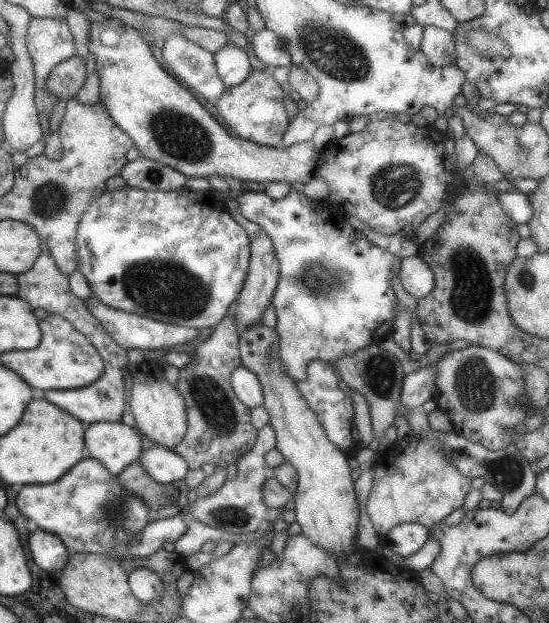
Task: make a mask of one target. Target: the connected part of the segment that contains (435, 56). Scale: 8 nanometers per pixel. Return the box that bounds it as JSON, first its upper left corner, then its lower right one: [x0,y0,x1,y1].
[420,25,456,67]

